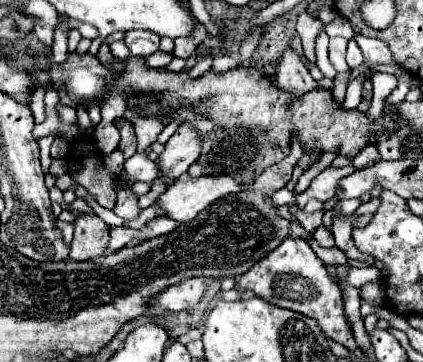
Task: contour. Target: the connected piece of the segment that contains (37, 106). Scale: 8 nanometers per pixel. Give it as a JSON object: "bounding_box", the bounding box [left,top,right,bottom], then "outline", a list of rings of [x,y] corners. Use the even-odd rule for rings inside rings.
{"bounding_box":[30,82,46,122],"outline":[[[42,82],[42,84],[34,90],[34,94],[32,94],[32,98],[30,98],[30,108],[32,108],[32,112],[34,112],[34,120],[36,120],[36,122],[44,120],[44,92],[46,92],[46,84]]]}

